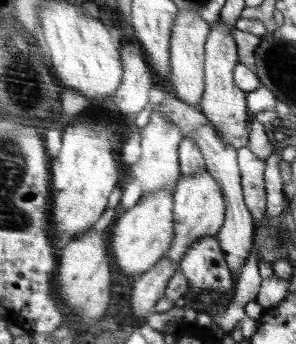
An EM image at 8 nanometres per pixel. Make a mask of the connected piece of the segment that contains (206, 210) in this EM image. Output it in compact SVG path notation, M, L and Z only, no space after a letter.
M207 170L196 175L186 175L178 179L174 190L175 197L175 236L172 245L164 253L169 261L179 264L192 243L202 239L206 235L216 235L224 225L224 217L227 215L223 190L219 182Z

